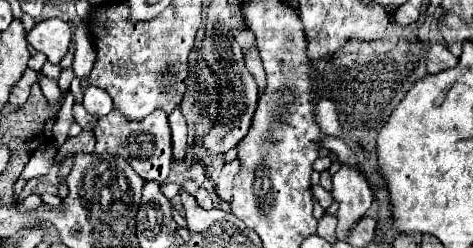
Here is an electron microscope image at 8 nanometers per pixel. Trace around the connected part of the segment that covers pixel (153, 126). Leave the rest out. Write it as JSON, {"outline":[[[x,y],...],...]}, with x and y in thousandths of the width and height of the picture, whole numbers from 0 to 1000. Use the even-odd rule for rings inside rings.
{"outline":[[[241,431],[228,464],[207,480],[199,512],[199,552],[203,552],[199,617],[228,609],[237,625],[262,633],[271,665],[279,665],[279,681],[309,730],[334,730],[334,738],[351,730],[364,649],[364,560],[359,560],[355,464],[342,440],[321,448],[300,488],[275,488]]]}

